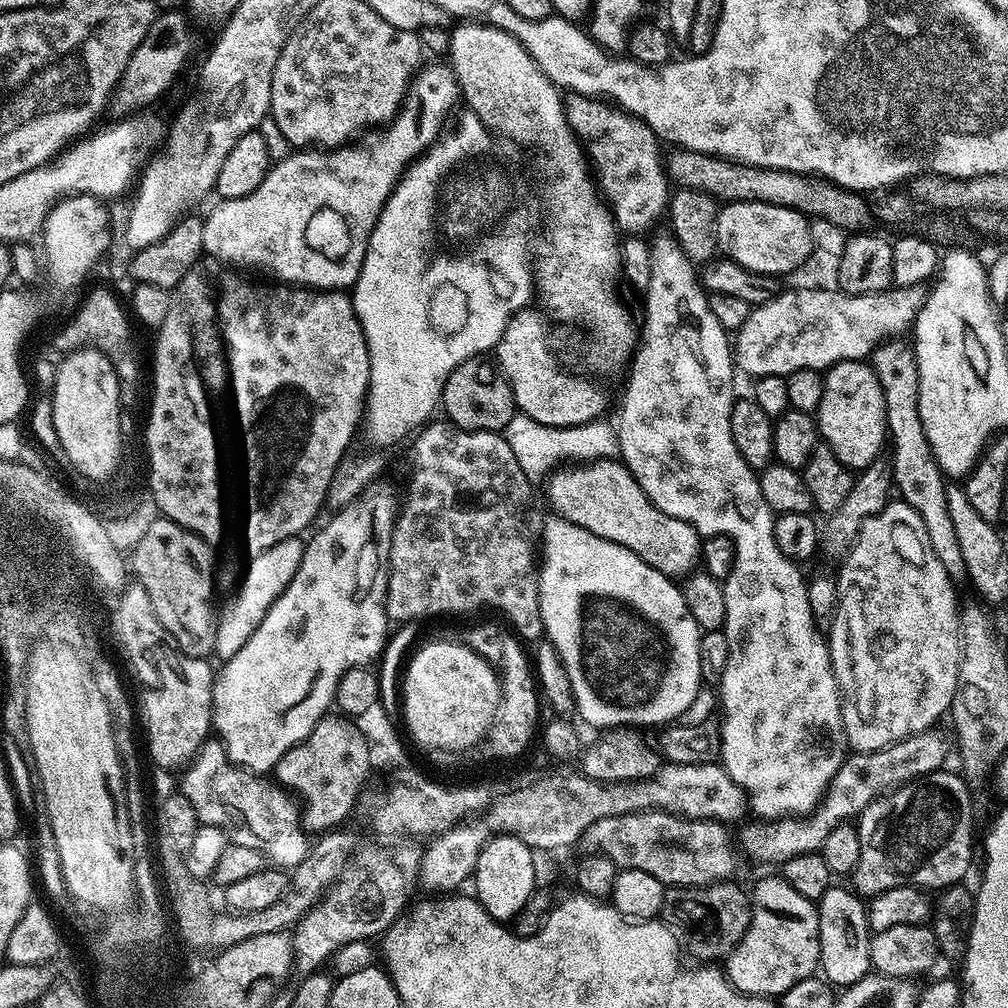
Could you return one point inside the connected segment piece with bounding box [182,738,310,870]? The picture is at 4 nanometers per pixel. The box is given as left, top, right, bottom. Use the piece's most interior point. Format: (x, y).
(253, 811)

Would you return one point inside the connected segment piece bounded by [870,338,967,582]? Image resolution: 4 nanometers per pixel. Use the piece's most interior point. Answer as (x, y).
(922, 484)

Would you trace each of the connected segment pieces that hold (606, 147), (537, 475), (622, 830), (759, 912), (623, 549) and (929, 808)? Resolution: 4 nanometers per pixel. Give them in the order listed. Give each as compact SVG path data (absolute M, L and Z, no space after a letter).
M581 95L572 99L576 100L569 99L566 104L568 121L586 147L591 161L593 158L596 162L598 182L619 231L644 234L640 232L665 215L670 199L670 177L662 152L660 156L661 141L647 122L607 99Z
M517 414L508 423L506 435L511 449L514 450L514 456L518 458L518 464L522 466L528 479L539 482L561 467L560 460L591 462L619 457L620 437L617 429L613 425L611 428L606 421L607 419L597 418L588 424L574 424L560 428L558 425L543 424L530 416Z
M631 812L594 822L584 831L582 844L588 847L589 853L610 858L616 863L617 869L646 870L646 874L654 874L654 878L658 878L658 882L665 886L691 888L702 884L714 884L733 875L731 872L736 860L732 857L732 846L728 842L728 832L724 828L727 827L715 820L685 820L683 816L674 816L670 812Z
M778 874L758 881L756 889L751 889L750 899L750 926L726 957L726 975L729 982L745 996L776 998L819 969L819 909Z
M559 514L549 515L544 521L542 533L542 563L538 568L540 577L540 609L544 623L544 636L550 641L561 662L566 666L566 674L570 674L570 686L576 699L575 715L581 716L595 730L623 728L625 726L644 726L640 724L660 724L668 726L679 721L688 708L692 707L695 695L702 689L700 678L700 638L698 622L690 614L684 601L684 593L676 588L669 577L663 576L657 568L652 568L638 554L634 554L626 546L616 544L604 536L591 532L581 524L575 524L568 517Z
M948 771L927 772L924 776L905 780L864 807L858 817L860 853L856 868L850 874L851 887L861 897L871 898L907 883L925 890L943 890L965 879L972 864L972 796L965 777Z

